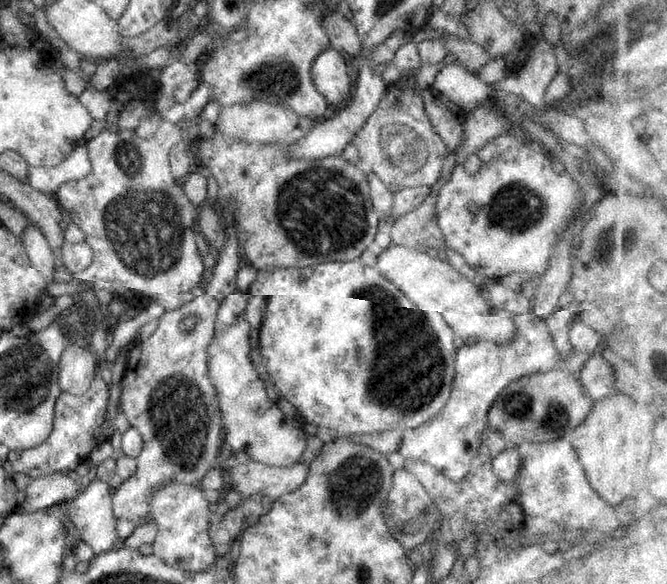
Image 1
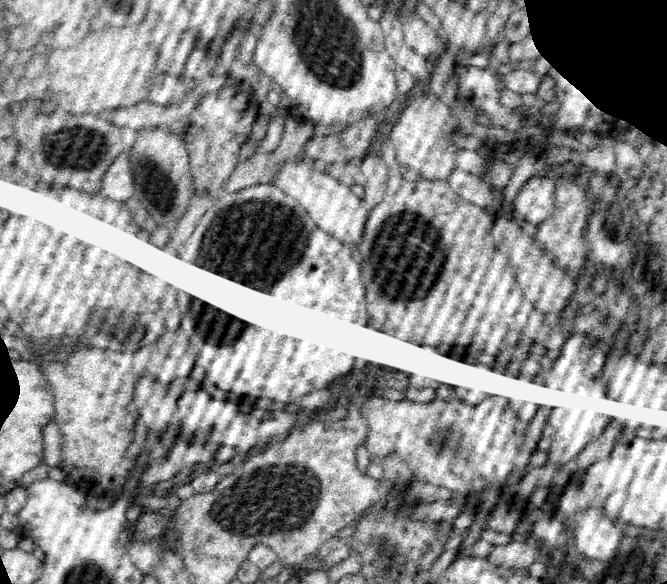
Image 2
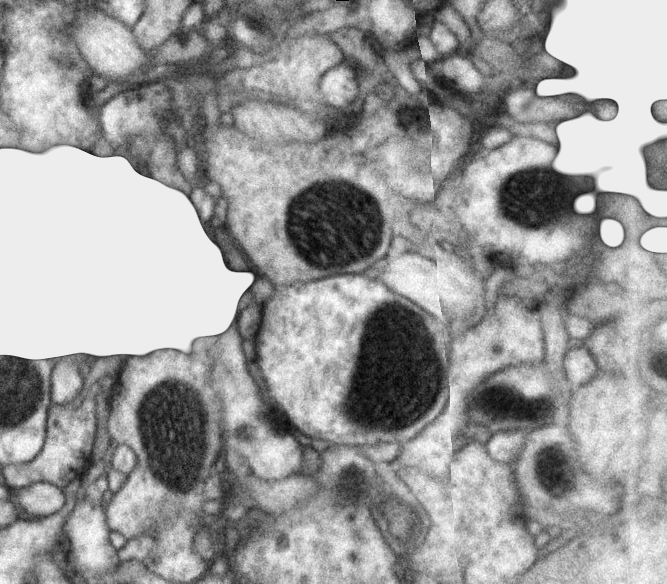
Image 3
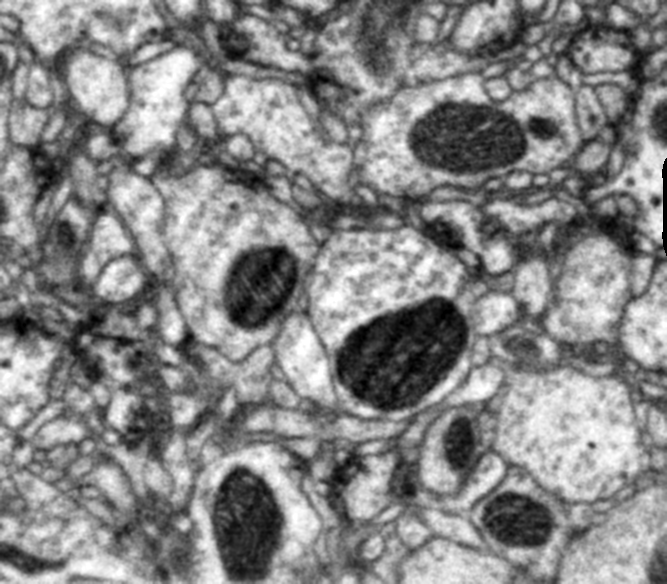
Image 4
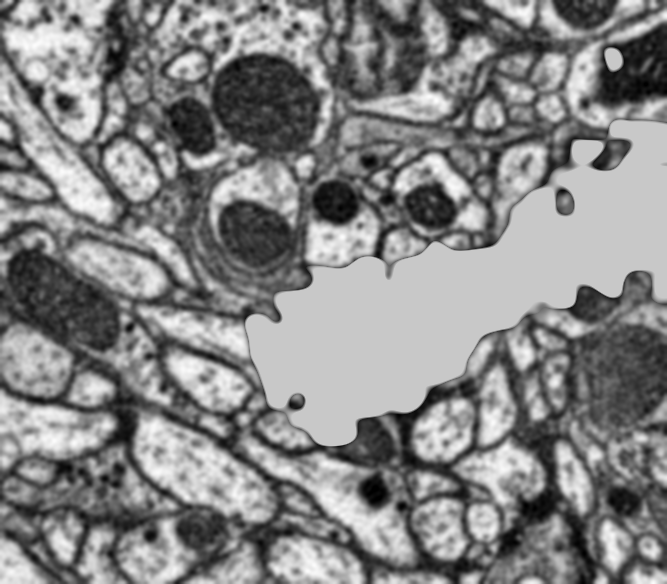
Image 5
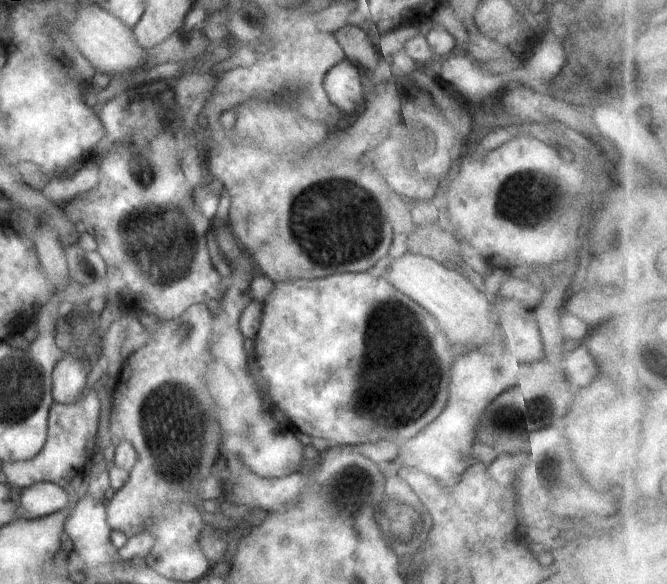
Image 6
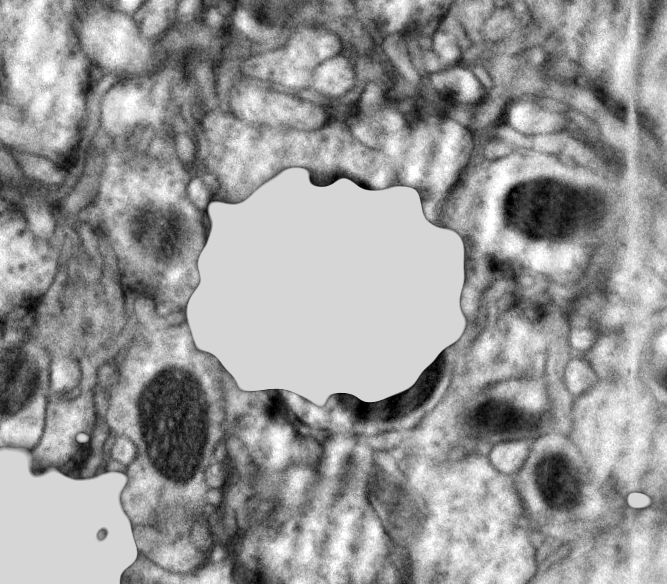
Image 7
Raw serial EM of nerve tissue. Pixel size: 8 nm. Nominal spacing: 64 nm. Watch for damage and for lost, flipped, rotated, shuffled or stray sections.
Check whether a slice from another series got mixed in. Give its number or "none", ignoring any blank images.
5

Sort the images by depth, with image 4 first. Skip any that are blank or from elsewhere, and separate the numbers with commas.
4, 2, 7, 3, 6, 1

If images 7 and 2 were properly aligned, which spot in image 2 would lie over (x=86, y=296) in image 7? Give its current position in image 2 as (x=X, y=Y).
(x=417, y=543)

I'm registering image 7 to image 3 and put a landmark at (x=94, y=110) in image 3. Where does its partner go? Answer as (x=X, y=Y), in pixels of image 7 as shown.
(x=93, y=99)

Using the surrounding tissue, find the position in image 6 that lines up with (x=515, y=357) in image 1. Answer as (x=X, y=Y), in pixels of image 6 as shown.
(x=508, y=367)

